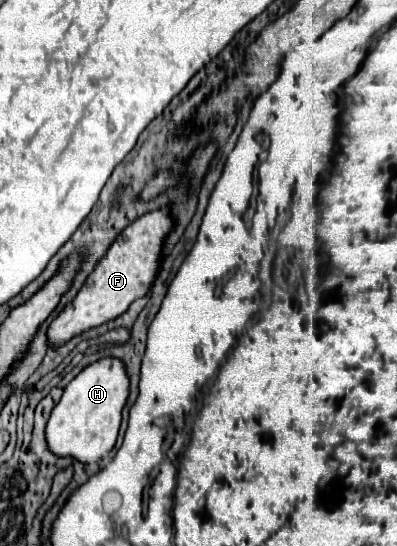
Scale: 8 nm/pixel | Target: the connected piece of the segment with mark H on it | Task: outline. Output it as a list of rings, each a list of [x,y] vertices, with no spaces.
[[[104,358],[84,368],[66,388],[46,424],[46,444],[54,456],[74,458],[82,464],[102,460],[116,444],[122,408],[128,398],[128,376],[116,358]]]

